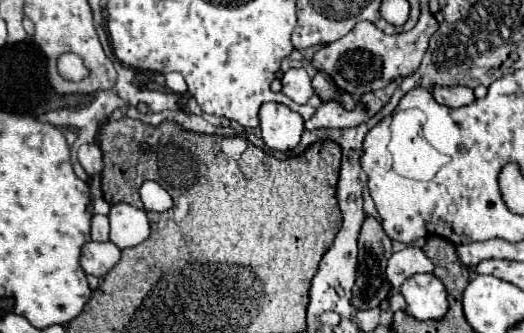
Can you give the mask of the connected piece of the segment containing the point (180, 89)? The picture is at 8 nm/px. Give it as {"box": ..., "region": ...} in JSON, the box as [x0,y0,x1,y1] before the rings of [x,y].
{"box":[165,72,187,94],"region":[[[169,72],[165,76],[165,84],[175,92],[175,94],[185,94],[187,92],[187,84],[185,84],[185,78],[179,74],[179,72]]]}

